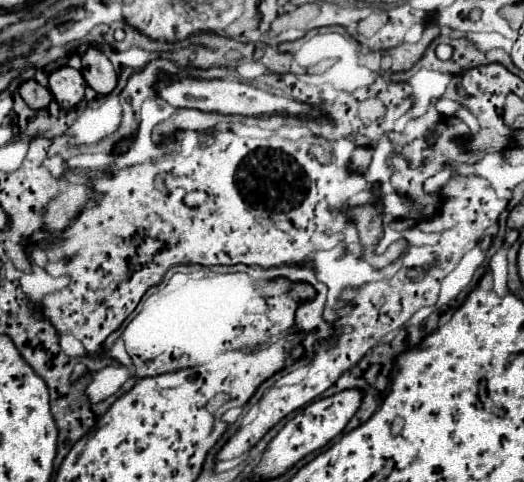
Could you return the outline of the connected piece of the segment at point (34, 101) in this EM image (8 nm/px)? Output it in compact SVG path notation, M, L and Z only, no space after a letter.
M35 80L23 82L21 88L19 88L19 94L27 102L27 106L33 108L33 110L47 108L49 102L51 102L51 92L45 86L41 86L39 82L35 82Z

